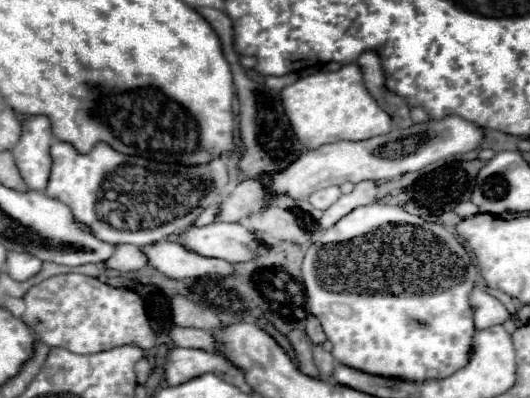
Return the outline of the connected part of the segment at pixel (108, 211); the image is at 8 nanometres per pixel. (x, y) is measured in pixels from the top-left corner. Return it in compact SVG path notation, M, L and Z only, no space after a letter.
M57 141L51 145L53 169L47 185L47 195L65 203L77 223L85 223L97 235L97 239L119 245L119 243L133 243L133 245L147 245L155 243L171 233L177 233L191 225L203 209L213 205L225 191L229 183L229 173L225 159L211 159L205 167L181 167L171 163L167 169L163 163L151 163L145 157L137 155L123 155L109 147L107 143L97 143L89 153L79 153L71 143Z

